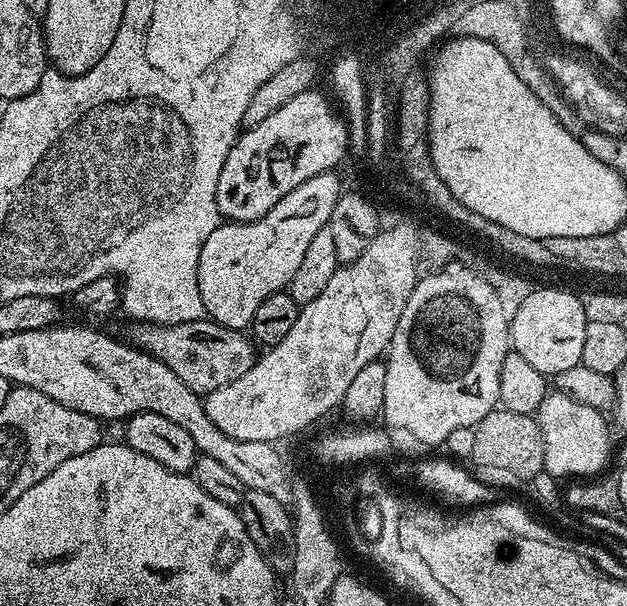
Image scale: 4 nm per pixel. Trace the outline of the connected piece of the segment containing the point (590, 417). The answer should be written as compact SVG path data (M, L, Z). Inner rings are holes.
M552 390L534 415L542 430L545 472L557 478L592 478L604 472L608 464L608 424L601 409L586 406L565 392Z

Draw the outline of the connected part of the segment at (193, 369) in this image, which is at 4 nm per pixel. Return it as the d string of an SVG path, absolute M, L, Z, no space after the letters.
M211 318L181 324L136 322L131 327L130 340L135 347L170 366L170 370L174 370L174 374L178 374L178 378L190 386L190 390L201 394L218 390L234 382L234 378L242 378L242 374L246 374L246 370L250 370L258 359L257 345L241 329L227 328Z

